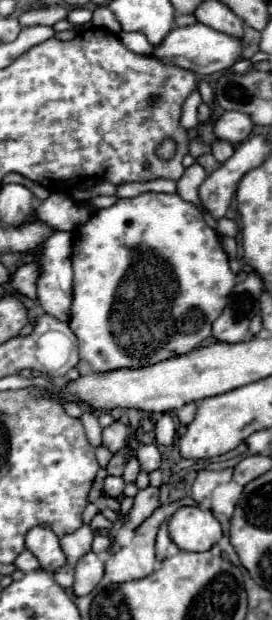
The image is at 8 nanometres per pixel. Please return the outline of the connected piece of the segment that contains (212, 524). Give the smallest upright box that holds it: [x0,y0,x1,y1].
[168,506,222,552]

